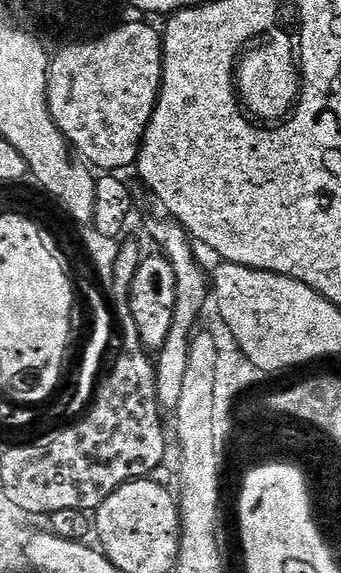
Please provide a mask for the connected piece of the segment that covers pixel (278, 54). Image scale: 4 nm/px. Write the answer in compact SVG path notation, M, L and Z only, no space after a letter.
M275 28L267 33L263 41L265 44L261 48L253 47L248 50L253 52L245 51L238 64L238 96L242 101L240 113L252 122L256 122L257 118L266 122L283 119L285 113L292 112L298 106L298 52L294 47L293 37L292 40L288 37L287 30Z

